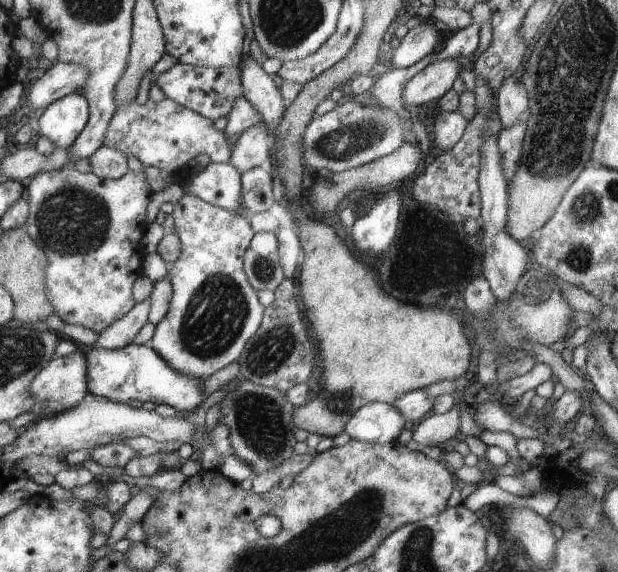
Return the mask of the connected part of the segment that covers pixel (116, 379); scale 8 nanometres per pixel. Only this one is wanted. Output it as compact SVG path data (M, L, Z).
M129 343L118 349L104 349L93 346L83 348L88 366L88 392L100 399L109 399L118 403L129 400L153 402L156 405L169 405L181 414L186 411L196 411L204 402L201 384L205 380L182 374L171 364L165 362L160 354L147 345Z

